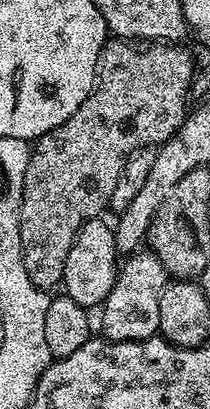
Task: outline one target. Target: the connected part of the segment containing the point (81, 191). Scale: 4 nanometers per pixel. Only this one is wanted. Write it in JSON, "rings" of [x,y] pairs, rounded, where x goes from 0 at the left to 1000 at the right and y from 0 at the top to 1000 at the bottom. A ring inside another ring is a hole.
{"rings":[[[519,95],[476,130],[476,156],[457,181],[457,208],[438,227],[257,320],[200,330],[167,347],[143,399],[114,430],[114,469],[95,477],[95,572],[114,650],[162,702],[214,711],[281,699],[305,685],[314,623],[352,604],[352,584],[414,540],[452,540],[476,518],[514,511],[524,477],[562,450],[562,428],[600,399],[662,364],[757,359],[857,318],[900,274],[895,237],[919,215],[914,130],[857,105],[724,105],[671,115],[590,95]]]}

